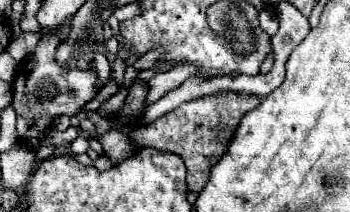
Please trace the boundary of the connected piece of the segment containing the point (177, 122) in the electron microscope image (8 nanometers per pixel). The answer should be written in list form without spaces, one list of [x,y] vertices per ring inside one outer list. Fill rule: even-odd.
[[[219,93],[219,95],[211,95],[211,97],[199,97],[195,101],[183,103],[179,105],[175,111],[165,113],[163,117],[155,119],[149,125],[139,125],[134,127],[130,124],[119,123],[117,120],[105,118],[105,123],[97,123],[95,135],[91,135],[78,127],[79,135],[85,138],[96,138],[111,129],[117,129],[127,133],[129,137],[133,137],[137,147],[153,147],[159,151],[171,151],[183,157],[185,167],[187,167],[187,189],[191,193],[199,193],[203,189],[203,185],[209,179],[209,171],[213,167],[213,163],[217,163],[221,159],[221,155],[227,149],[227,143],[233,135],[233,131],[237,129],[241,117],[255,109],[261,101],[255,95],[245,95],[245,93]]]

